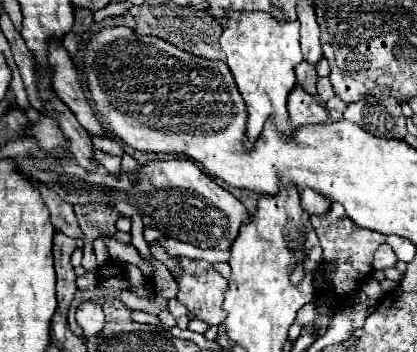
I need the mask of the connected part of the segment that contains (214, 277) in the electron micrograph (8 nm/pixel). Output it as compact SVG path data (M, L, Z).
M180 257L178 263L178 301L194 319L202 319L208 325L220 325L224 319L222 301L228 281L208 261Z

